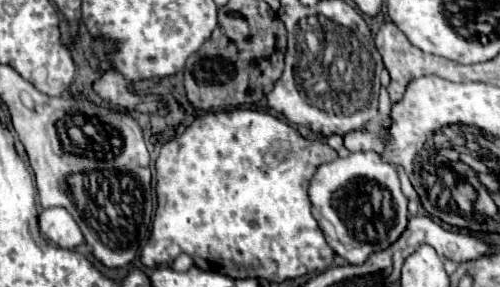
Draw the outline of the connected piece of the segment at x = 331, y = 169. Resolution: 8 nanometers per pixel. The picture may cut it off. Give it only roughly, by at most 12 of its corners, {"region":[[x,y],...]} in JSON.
{"region":[[375,151],[325,163],[311,205],[331,249],[361,265],[409,223],[397,169]]}

